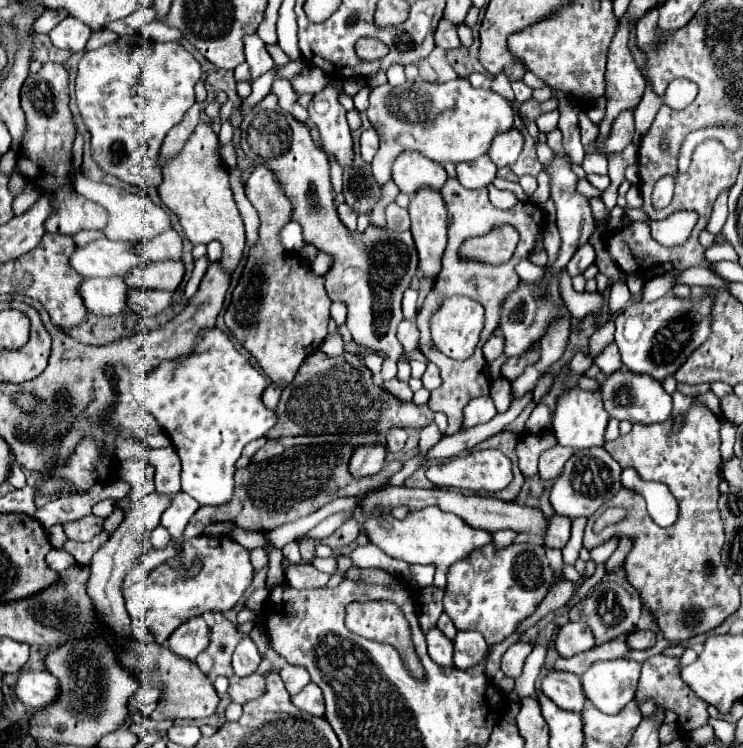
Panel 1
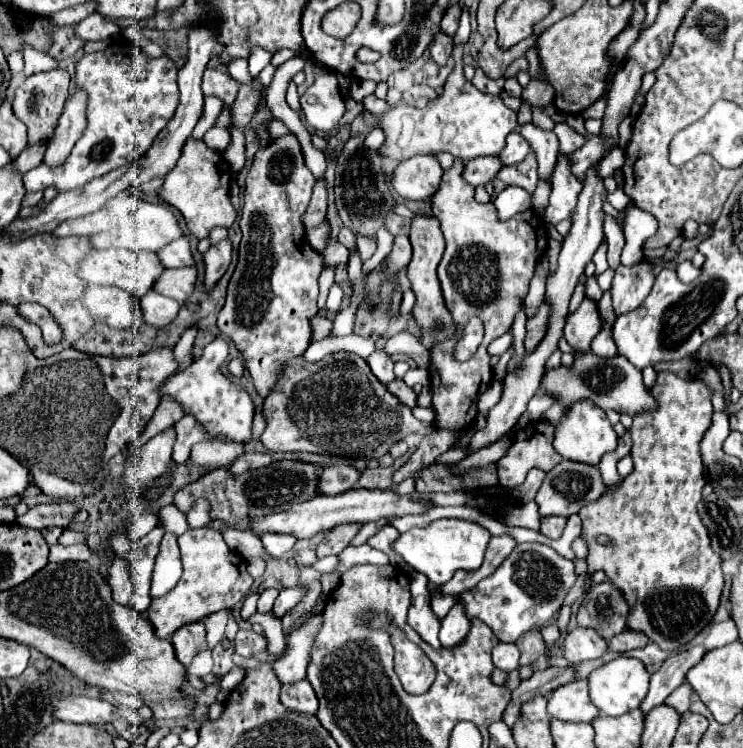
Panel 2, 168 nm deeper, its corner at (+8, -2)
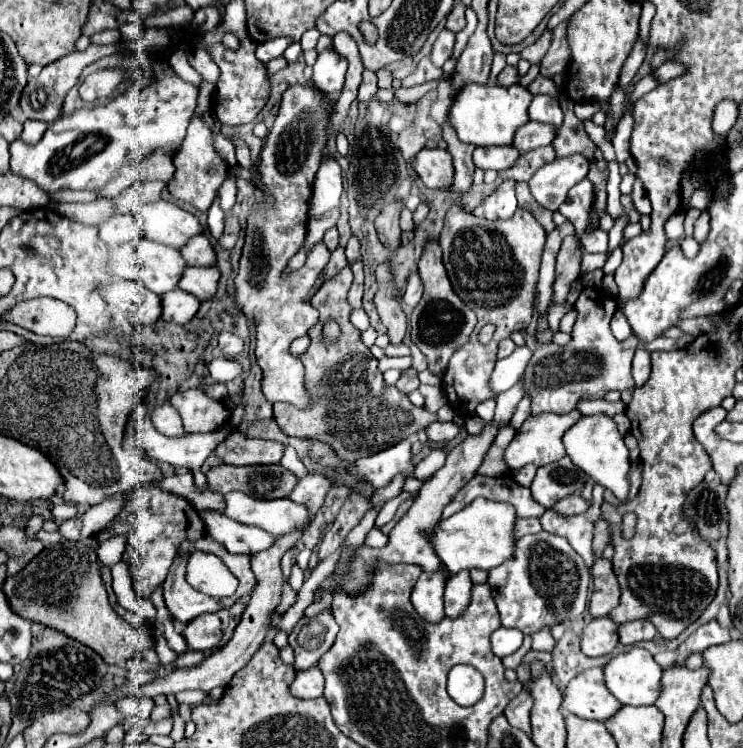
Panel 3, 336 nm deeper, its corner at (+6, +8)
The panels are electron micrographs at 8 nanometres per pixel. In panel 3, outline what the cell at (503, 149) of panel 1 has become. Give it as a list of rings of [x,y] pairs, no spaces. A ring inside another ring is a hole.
[[[529,121],[529,123],[521,125],[521,127],[515,131],[513,147],[515,147],[519,153],[525,153],[525,151],[529,151],[529,149],[537,149],[537,147],[543,147],[543,145],[551,145],[553,137],[555,137],[555,133],[553,133],[553,127],[551,127],[551,125]]]

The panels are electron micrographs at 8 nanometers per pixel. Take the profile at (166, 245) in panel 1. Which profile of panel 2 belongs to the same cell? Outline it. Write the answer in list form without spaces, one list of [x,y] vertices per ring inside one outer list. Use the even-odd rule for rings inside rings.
[[[181,237],[173,243],[169,243],[167,247],[163,247],[159,253],[159,259],[165,267],[169,269],[179,269],[179,267],[193,267],[195,261],[193,261],[193,255],[191,255],[191,249],[189,249],[189,239],[187,237]]]

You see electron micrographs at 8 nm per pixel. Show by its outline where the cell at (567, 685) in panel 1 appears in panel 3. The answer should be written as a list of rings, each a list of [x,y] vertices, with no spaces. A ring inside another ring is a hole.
[[[593,667],[569,681],[561,707],[581,719],[605,721],[617,713],[621,703],[605,689],[603,669]]]

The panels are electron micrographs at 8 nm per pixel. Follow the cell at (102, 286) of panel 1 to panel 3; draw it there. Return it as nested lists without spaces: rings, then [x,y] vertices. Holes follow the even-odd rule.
[[[115,281],[101,289],[111,307],[121,307],[135,327],[145,327],[161,319],[161,297],[135,281]]]

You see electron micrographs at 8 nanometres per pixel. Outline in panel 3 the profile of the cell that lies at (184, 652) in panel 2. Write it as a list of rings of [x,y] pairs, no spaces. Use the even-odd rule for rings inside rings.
[[[205,613],[201,617],[195,617],[187,623],[183,637],[187,641],[187,647],[193,651],[207,651],[221,641],[221,621],[217,613]]]

